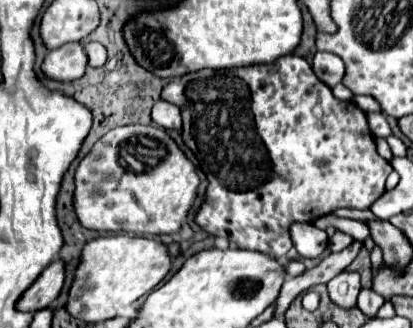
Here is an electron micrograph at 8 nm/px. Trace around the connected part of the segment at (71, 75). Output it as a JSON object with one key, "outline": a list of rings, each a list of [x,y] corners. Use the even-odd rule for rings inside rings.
{"outline":[[[67,44],[61,46],[57,50],[51,50],[43,64],[41,70],[49,80],[57,80],[57,82],[73,82],[79,80],[85,74],[87,68],[87,54],[83,50],[83,44]]]}

